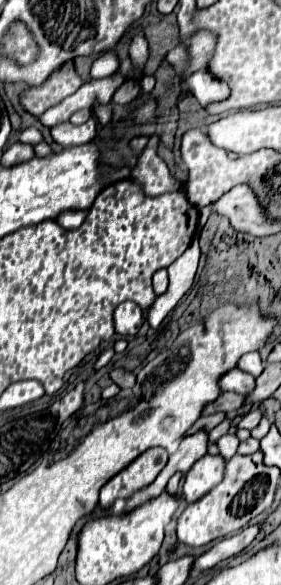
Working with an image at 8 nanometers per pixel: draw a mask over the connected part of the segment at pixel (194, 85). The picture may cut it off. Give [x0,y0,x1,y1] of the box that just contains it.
[187,70,229,106]

